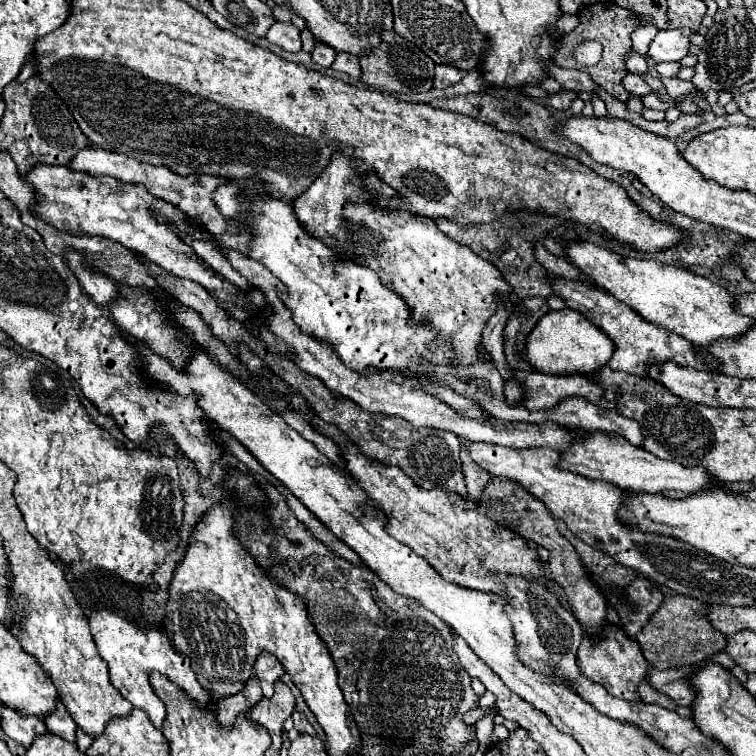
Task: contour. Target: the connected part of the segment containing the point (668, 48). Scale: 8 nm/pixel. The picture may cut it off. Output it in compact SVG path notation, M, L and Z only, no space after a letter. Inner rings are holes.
M660 30L648 46L648 56L654 62L678 62L688 54L692 30Z

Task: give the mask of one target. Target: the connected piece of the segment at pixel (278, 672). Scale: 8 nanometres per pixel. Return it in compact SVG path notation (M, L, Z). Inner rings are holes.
M260 654L260 658L254 664L254 674L256 674L256 680L262 686L264 698L272 698L272 694L274 694L274 682L282 680L284 668L280 666L278 660L272 658L272 654Z

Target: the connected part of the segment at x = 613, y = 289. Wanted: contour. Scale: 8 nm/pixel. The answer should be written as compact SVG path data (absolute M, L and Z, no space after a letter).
M564 242L564 254L580 272L584 272L596 286L604 288L608 294L628 304L644 320L656 322L670 332L698 344L708 346L718 338L736 338L744 334L754 322L748 316L736 314L732 300L724 288L692 274L690 270L660 264L656 260L638 260L630 256L620 256L608 248L590 242Z

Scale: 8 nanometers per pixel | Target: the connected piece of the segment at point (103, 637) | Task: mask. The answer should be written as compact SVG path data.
M94 610L90 614L90 628L92 628L92 636L94 642L100 650L102 660L108 664L108 672L110 672L110 684L134 706L140 708L148 714L150 722L154 724L154 728L162 728L164 722L164 702L156 696L154 688L150 686L150 674L152 672L160 672L164 676L168 676L170 682L174 682L176 686L180 686L192 700L198 702L198 706L204 710L204 706L208 706L212 702L212 696L198 684L196 676L192 674L190 662L188 658L180 656L170 638L158 630L158 628L150 628L144 630L124 618L120 618L114 612L106 612L106 610Z

